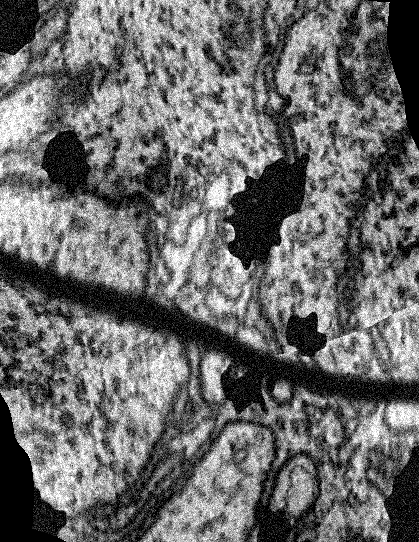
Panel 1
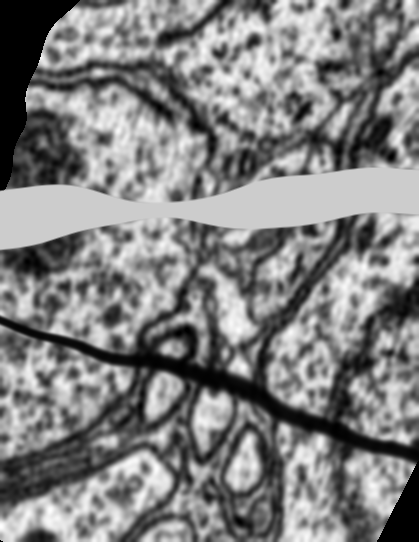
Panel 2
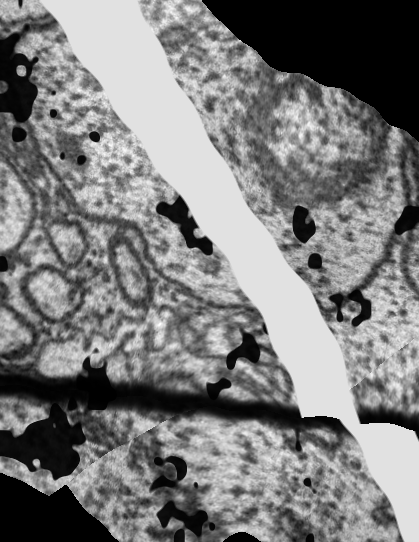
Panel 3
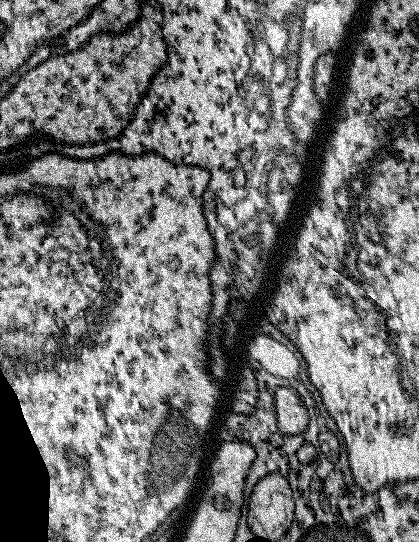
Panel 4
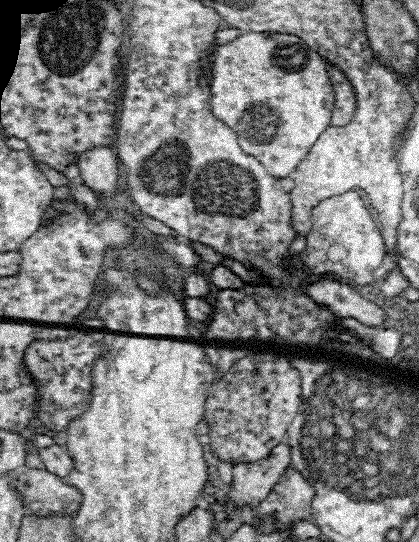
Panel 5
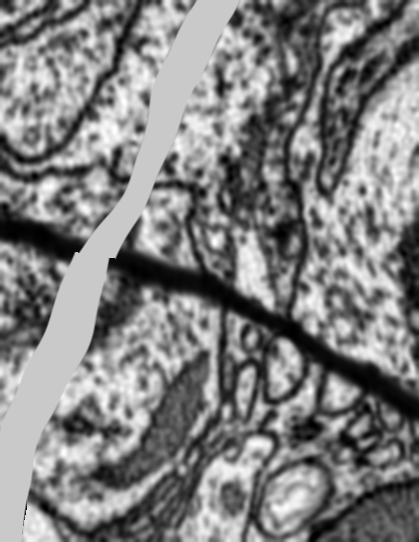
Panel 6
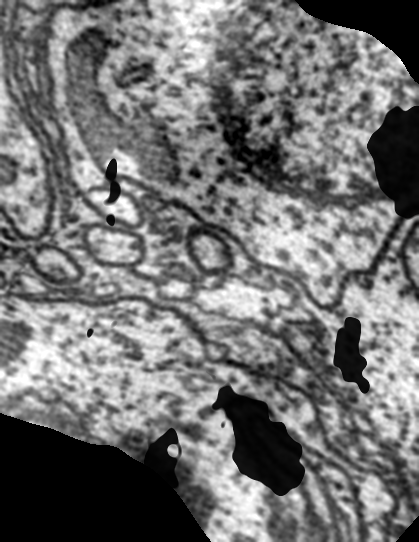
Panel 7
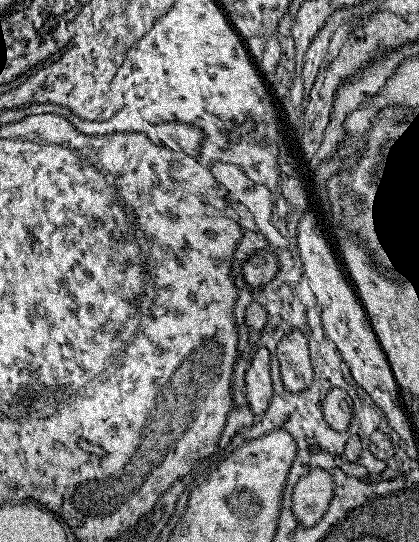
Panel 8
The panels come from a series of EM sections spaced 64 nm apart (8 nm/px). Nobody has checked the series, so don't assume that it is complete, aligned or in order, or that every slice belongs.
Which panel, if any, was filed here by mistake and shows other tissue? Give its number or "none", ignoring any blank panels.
5

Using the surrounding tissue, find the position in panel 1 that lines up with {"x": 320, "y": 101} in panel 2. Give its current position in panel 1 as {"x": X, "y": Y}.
{"x": 226, "y": 107}

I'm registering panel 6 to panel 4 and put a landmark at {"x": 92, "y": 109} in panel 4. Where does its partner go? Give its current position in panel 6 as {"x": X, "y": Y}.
{"x": 39, "y": 113}

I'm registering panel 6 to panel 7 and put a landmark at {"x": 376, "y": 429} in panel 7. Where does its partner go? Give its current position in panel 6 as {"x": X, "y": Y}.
{"x": 274, "y": 75}

